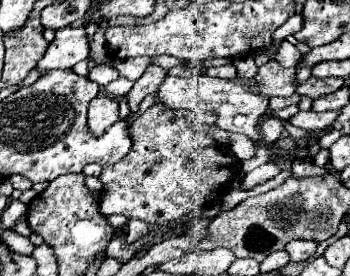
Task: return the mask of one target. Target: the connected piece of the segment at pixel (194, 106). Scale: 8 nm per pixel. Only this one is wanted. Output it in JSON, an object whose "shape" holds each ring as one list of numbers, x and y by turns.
{"shape":[[198,74,198,76,190,76,190,78,166,76,164,84,158,90,158,102,164,104,164,108,184,108,190,112,210,112,216,116,216,124,222,130,240,132,240,134,250,136,256,142,257,151,248,162,242,162,242,172,246,174,246,172,266,164,270,158,270,146,262,146,260,130,258,130,258,124,268,110,268,98,252,92,250,84,252,84,250,80,240,80,240,78,222,80,222,78,210,78,206,74]]}

